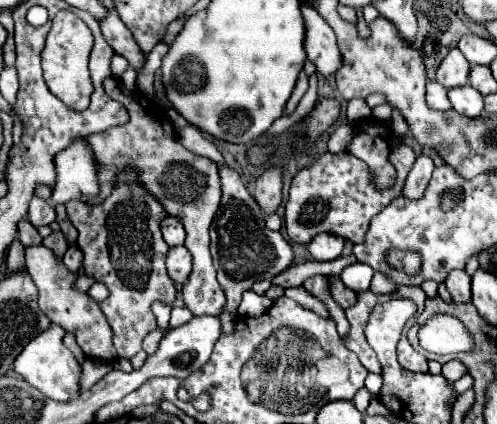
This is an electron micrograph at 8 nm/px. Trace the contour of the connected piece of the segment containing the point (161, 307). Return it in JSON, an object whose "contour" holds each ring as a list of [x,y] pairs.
{"contour":[[[154,302],[154,304],[152,304],[152,312],[154,312],[160,328],[166,328],[166,326],[168,326],[170,310],[172,310],[172,308],[170,308],[168,304],[164,304],[164,302]]]}

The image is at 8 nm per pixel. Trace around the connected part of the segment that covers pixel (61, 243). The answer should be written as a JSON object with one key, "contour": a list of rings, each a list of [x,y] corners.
{"contour":[[[52,232],[48,238],[44,238],[44,246],[48,246],[48,248],[56,250],[56,256],[58,256],[58,258],[62,258],[64,250],[68,248],[66,238],[64,238],[64,234],[62,234],[62,232]]]}

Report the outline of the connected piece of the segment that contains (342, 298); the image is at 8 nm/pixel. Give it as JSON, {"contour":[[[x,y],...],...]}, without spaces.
{"contour":[[[332,276],[332,296],[334,300],[346,310],[348,306],[354,306],[356,304],[356,292],[354,290],[348,290],[338,276]]]}

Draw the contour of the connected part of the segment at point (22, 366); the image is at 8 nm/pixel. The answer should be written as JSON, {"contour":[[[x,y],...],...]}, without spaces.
{"contour":[[[50,324],[50,328],[44,330],[44,334],[38,334],[36,338],[32,338],[32,342],[28,342],[28,346],[18,354],[14,362],[14,372],[18,376],[22,376],[30,386],[40,390],[44,396],[58,402],[68,402],[78,396],[76,390],[78,390],[78,378],[80,378],[80,368],[74,354],[62,344],[64,334],[66,332],[62,326]]]}

